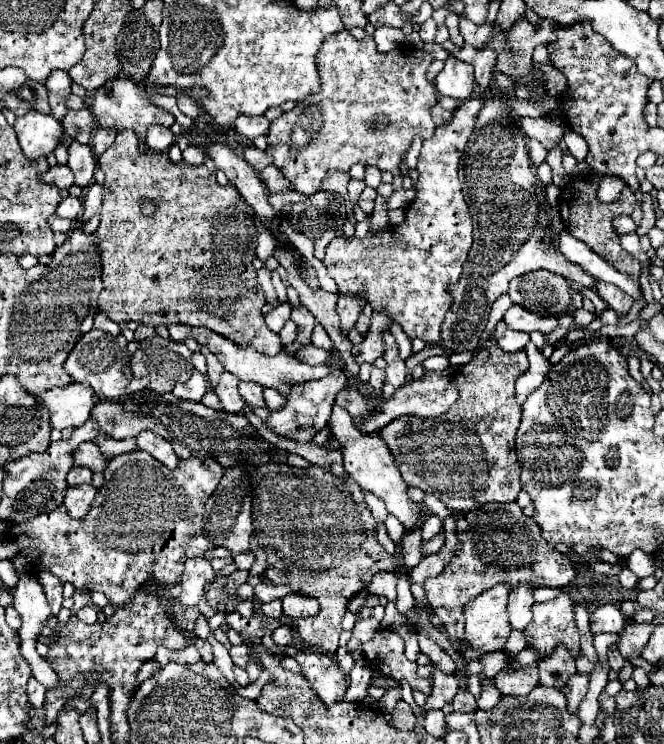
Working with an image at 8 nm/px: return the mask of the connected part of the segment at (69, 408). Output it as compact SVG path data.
M68 384L42 394L40 404L50 412L50 426L64 430L82 426L90 418L96 398L94 392L86 388L86 384Z

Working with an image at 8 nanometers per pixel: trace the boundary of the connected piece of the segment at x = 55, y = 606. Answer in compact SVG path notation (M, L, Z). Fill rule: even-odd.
M40 572L38 574L38 580L42 582L44 586L44 592L46 592L46 598L48 598L48 604L52 608L52 614L56 616L62 608L62 584L56 576L50 576L50 572Z

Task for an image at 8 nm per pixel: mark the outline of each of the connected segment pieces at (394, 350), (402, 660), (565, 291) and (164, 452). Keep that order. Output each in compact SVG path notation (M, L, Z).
M382 332L382 340L386 344L384 350L384 360L388 362L386 366L386 382L392 384L394 388L400 388L406 380L406 364L398 354L398 344L390 332Z
M378 630L376 636L364 644L364 658L368 666L382 674L392 676L400 684L410 684L412 690L432 694L432 680L418 676L418 664L404 656L404 640L392 630Z
M548 270L526 272L510 282L508 296L514 304L536 314L564 314L570 308L572 286L564 276Z
M142 432L142 436L136 438L136 448L148 452L150 456L154 456L158 462L162 462L166 468L176 470L180 458L174 454L172 444L168 440L164 440L162 436L154 436L152 432Z

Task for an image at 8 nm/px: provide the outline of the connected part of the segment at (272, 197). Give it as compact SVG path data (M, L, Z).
M282 191L270 193L268 201L276 211L280 211L287 203L298 203L304 200L304 198L306 197L296 191Z

